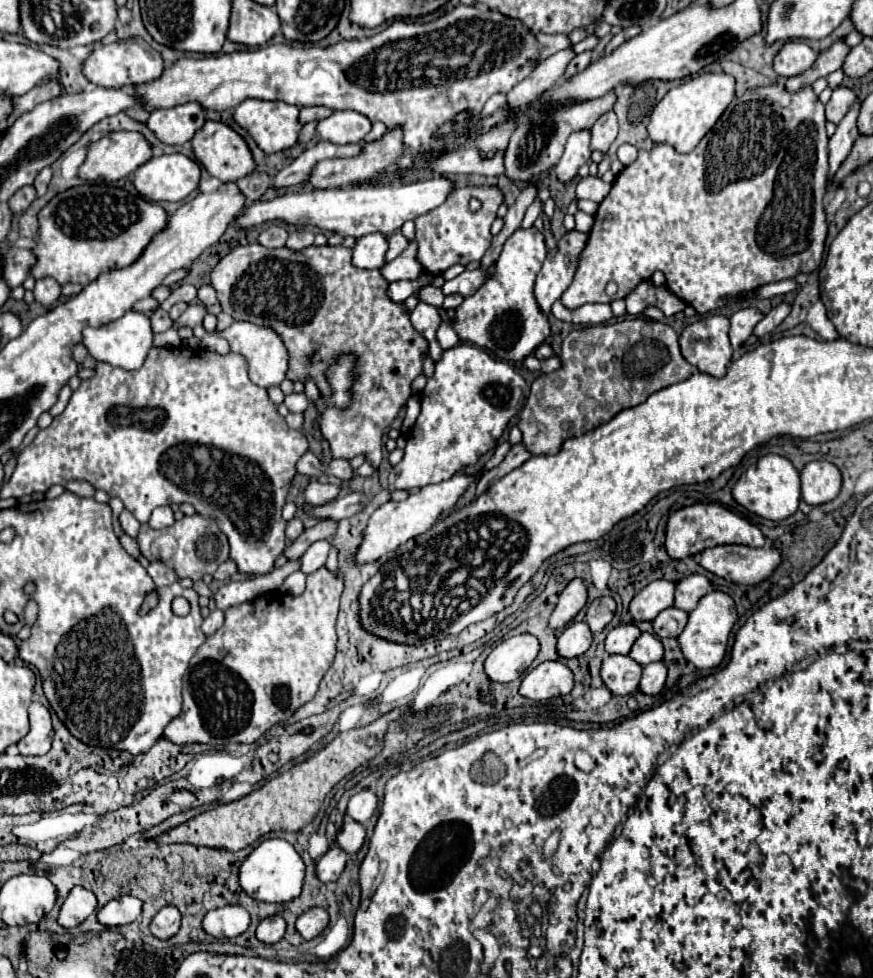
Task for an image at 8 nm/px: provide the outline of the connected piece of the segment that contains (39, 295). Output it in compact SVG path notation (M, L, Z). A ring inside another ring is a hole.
M41 278L35 282L35 288L33 288L33 294L35 294L35 300L43 306L51 306L53 302L57 302L57 298L61 296L61 286L57 280L53 278Z

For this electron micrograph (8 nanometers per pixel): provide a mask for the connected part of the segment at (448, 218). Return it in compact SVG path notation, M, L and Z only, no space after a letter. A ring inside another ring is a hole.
M465 186L459 190L453 190L453 194L449 194L449 198L435 210L431 210L429 214L423 214L415 220L415 228L417 228L417 244L419 244L419 252L417 252L417 260L419 264L425 268L425 272L429 272L431 276L443 274L447 268L451 268L453 264L463 264L467 266L473 260L481 260L485 250L491 246L491 224L497 216L497 208L503 204L503 192L499 186ZM471 198L479 198L483 202L479 212L469 212L469 200Z

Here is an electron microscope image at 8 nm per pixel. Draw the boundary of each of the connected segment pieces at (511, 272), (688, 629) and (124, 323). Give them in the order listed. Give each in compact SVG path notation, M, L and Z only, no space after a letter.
M535 226L517 228L505 242L501 256L495 262L493 274L473 296L465 298L463 304L455 308L455 318L451 320L443 307L438 309L443 322L447 322L463 342L483 346L491 350L499 360L521 362L523 358L533 354L535 348L551 332L547 314L537 306L533 294L535 278L545 258L547 246L543 232L539 232Z
M713 590L709 594L705 594L701 598L701 602L697 604L697 608L693 612L689 612L689 622L685 626L685 630L681 632L679 646L683 656L693 662L699 670L709 670L709 668L717 668L727 652L727 640L731 634L731 628L737 620L737 612L735 612L735 602L729 594Z
M129 310L119 320L113 320L101 328L85 328L83 330L83 344L87 346L89 354L95 360L109 362L111 366L123 368L123 370L139 370L147 358L147 352L153 348L153 328L151 320L143 312Z

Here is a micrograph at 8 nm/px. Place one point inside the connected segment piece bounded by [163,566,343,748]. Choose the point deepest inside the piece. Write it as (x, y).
(275, 650)

